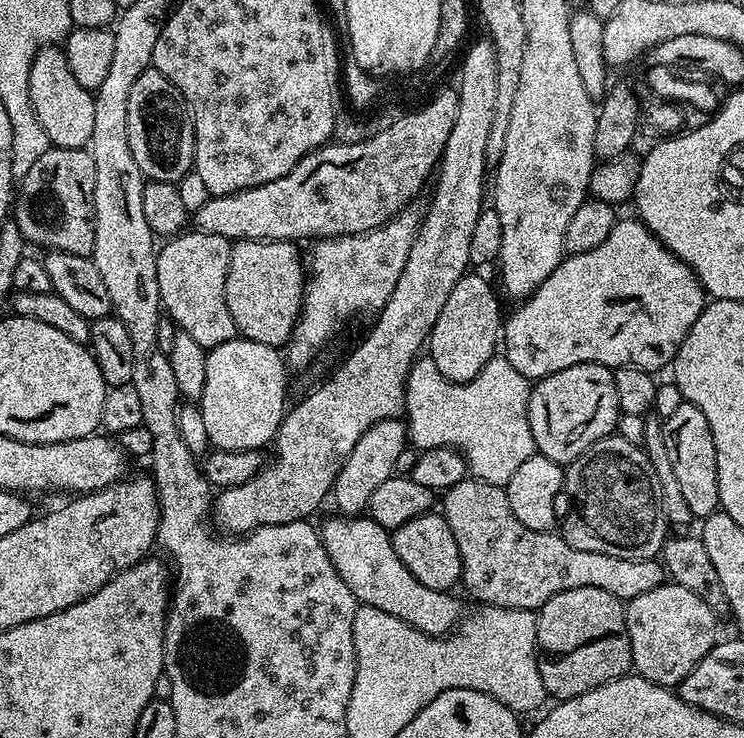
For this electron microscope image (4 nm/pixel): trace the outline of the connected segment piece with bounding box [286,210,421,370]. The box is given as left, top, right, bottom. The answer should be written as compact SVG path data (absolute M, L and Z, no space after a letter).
M405 210L381 228L353 236L320 238L313 243L316 245L312 248L310 279L304 290L304 307L300 309L300 321L296 324L296 331L292 333L292 339L286 345L286 364L289 369L310 367L312 359L331 342L332 336L343 330L347 320L355 318L356 312L379 313L398 282L398 274L402 274L402 266L406 266L406 258L412 249L420 221L419 215L415 216L412 210Z

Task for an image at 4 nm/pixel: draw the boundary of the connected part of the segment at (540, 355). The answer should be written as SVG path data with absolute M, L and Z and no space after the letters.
M638 218L631 219L617 219L616 225L610 230L610 234L607 236L606 242L602 242L602 246L594 246L594 250L586 250L586 254L565 255L564 259L560 261L560 265L554 270L554 274L550 274L550 278L546 278L546 282L542 282L542 286L538 286L538 290L534 290L531 296L521 303L524 305L514 309L509 316L507 313L502 324L502 354L510 362L510 366L514 366L514 370L518 370L518 374L525 376L528 381L535 382L543 376L549 376L558 370L566 370L570 366L579 364L605 364L613 370L641 368L643 372L656 374L659 373L659 368L667 369L676 359L676 351L682 346L690 326L694 326L698 314L702 314L706 303L706 293L690 265L679 260Z

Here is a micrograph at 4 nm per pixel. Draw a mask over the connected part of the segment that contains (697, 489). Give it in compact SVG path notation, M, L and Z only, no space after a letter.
M687 402L673 410L662 424L666 454L670 454L670 466L678 477L678 487L682 490L682 498L686 506L690 506L693 517L703 518L720 508L718 494L718 458L714 450L714 434L710 430L710 422L706 422L706 414L698 410L698 406Z

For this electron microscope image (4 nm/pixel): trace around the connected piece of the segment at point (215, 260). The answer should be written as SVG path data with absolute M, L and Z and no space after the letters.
M185 230L165 244L156 253L156 269L160 303L166 315L179 331L190 334L206 350L237 339L236 323L226 306L226 274L233 241L218 234Z

